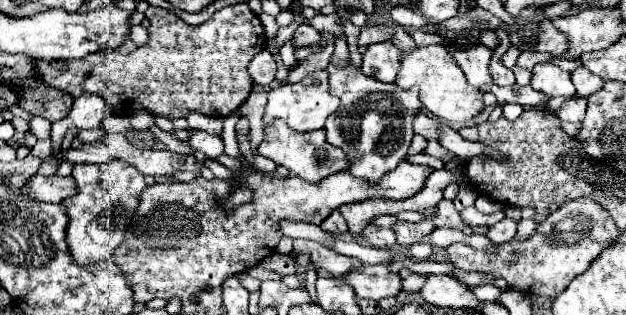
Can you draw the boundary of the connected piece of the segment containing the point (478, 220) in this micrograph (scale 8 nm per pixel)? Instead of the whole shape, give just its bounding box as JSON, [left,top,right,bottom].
[461,206,505,226]

